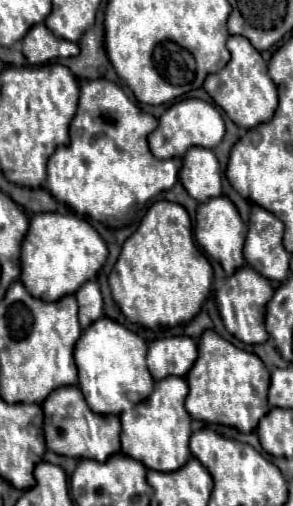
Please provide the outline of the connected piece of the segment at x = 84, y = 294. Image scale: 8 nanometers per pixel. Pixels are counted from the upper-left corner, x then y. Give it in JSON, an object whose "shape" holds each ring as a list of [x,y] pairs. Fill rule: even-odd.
{"shape":[[[86,281],[78,293],[74,293],[80,305],[78,317],[80,317],[80,327],[86,329],[90,323],[100,319],[104,315],[104,303],[102,303],[102,293],[96,281]]]}

